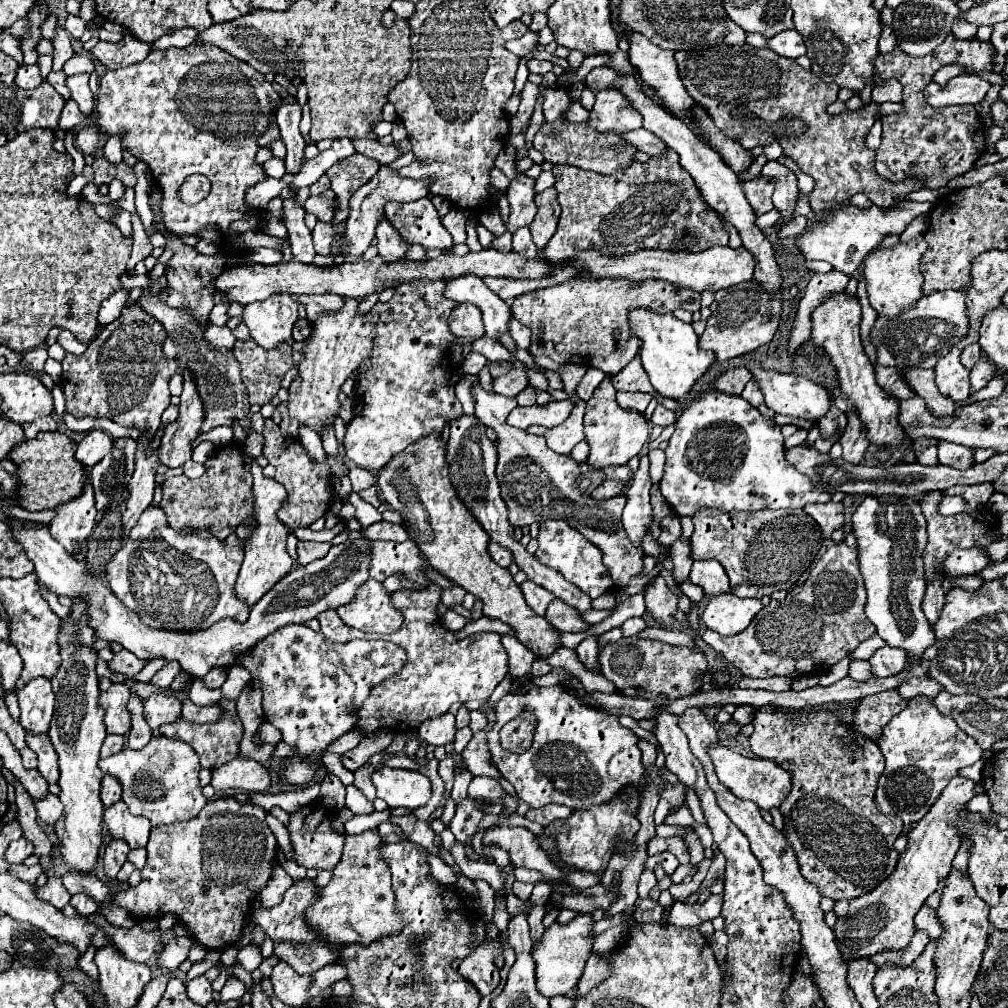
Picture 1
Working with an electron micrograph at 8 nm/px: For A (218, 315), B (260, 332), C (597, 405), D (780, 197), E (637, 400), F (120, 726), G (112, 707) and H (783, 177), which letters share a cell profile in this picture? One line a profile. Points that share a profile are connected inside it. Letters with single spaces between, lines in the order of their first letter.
A
B
C
D H
E
F G

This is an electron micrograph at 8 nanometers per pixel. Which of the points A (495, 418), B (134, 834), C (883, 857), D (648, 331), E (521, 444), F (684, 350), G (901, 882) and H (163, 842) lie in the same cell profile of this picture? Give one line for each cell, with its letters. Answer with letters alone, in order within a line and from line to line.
A E
B
C
D F
G
H

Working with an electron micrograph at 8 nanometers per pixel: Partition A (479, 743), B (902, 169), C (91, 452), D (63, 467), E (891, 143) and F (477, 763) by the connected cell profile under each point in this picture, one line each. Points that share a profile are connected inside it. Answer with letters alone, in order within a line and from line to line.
A F
B E
C
D

